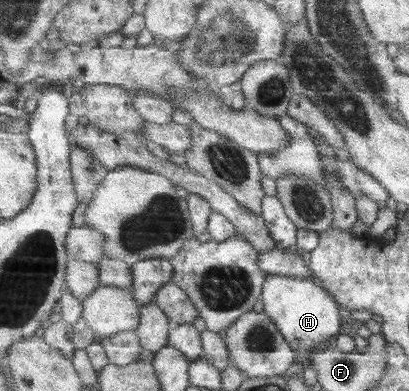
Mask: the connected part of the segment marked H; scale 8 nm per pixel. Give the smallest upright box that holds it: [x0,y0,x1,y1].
[261,274,342,361]

